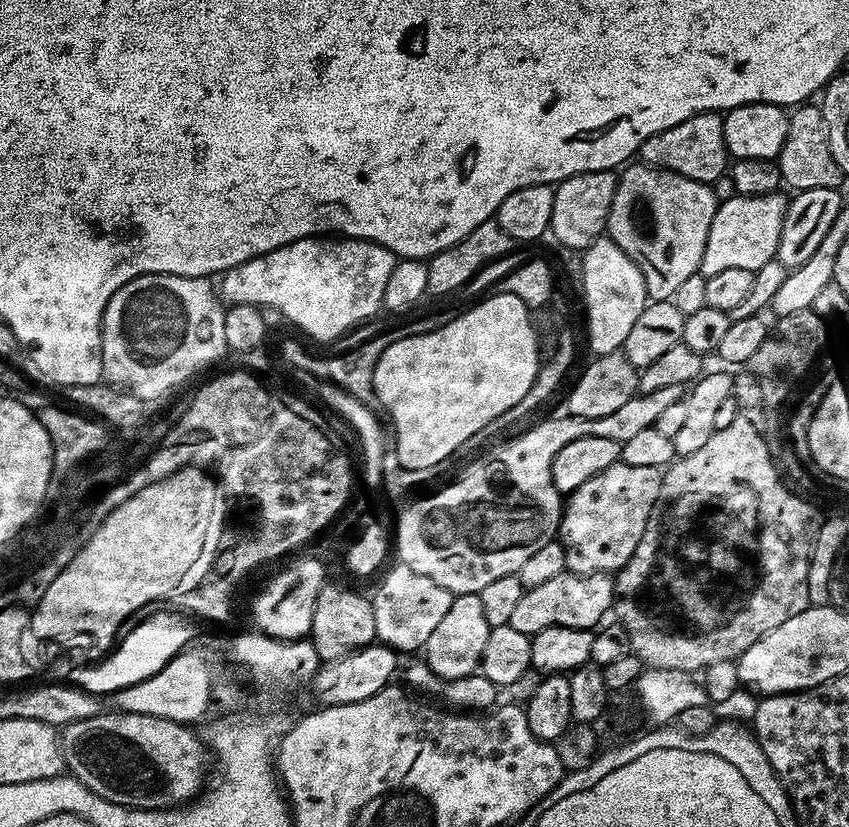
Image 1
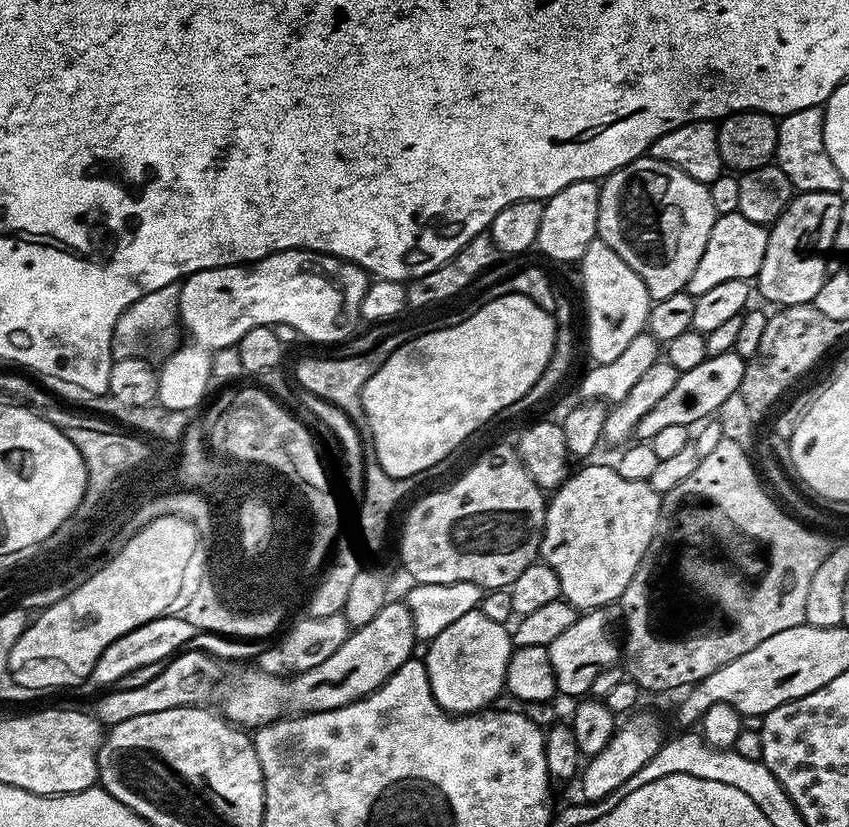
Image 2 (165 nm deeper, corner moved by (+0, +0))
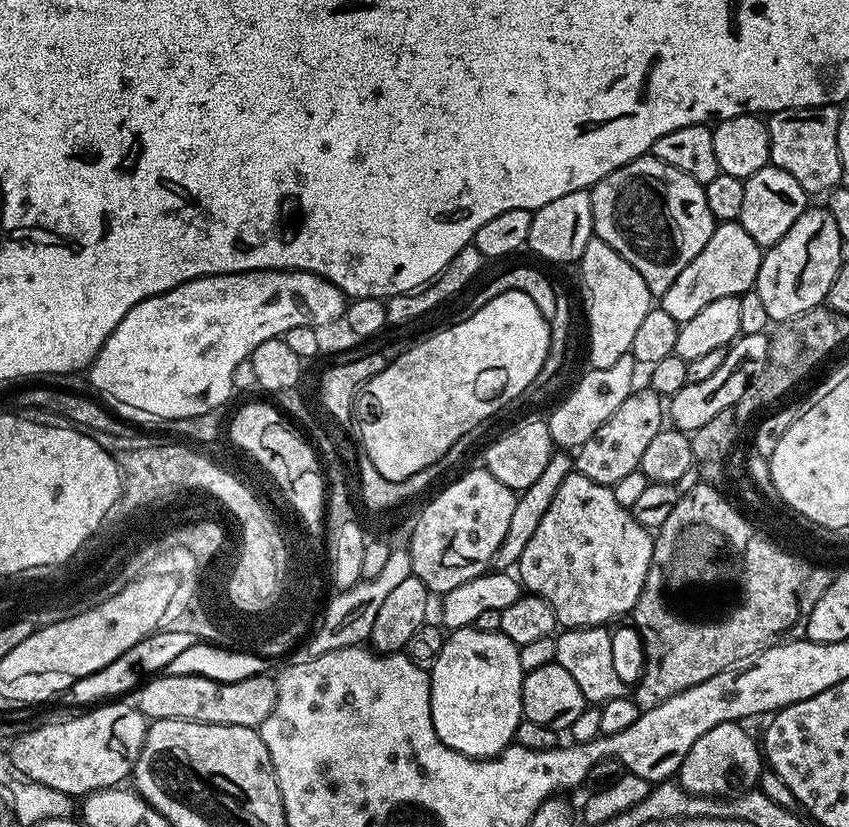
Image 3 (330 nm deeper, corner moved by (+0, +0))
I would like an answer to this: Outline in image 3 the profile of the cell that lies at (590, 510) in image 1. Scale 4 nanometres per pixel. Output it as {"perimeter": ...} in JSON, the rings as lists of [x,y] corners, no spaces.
{"perimeter":[[[573,470],[558,486],[550,510],[546,510],[538,530],[534,530],[526,550],[522,550],[518,579],[531,595],[541,596],[552,607],[557,625],[565,629],[608,626],[611,620],[627,617],[636,607],[652,561],[653,543],[653,533],[641,526],[629,509],[618,504],[609,485],[594,482]]]}

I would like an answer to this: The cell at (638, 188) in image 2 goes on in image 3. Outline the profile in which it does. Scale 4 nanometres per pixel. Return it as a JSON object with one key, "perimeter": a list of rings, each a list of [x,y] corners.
{"perimeter":[[[651,154],[639,156],[637,160],[606,174],[606,178],[593,184],[590,191],[595,239],[606,242],[615,252],[622,254],[622,258],[626,258],[626,262],[642,274],[646,286],[656,298],[664,296],[666,290],[674,286],[674,278],[678,278],[678,274],[682,274],[682,270],[686,270],[686,266],[702,254],[702,246],[710,242],[710,234],[717,226],[717,221],[710,214],[710,206],[706,206],[704,185]]]}

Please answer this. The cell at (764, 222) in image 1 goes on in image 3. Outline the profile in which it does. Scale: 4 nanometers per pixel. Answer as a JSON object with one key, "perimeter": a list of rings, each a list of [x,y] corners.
{"perimeter":[[[738,222],[717,223],[715,230],[710,234],[710,242],[702,246],[702,254],[674,278],[674,286],[666,290],[666,294],[659,297],[658,304],[670,314],[670,318],[684,324],[698,310],[705,308],[710,302],[718,298],[730,298],[731,296],[741,297],[745,292],[753,291],[756,287],[758,270],[760,269],[760,257],[762,249],[750,234]]]}

